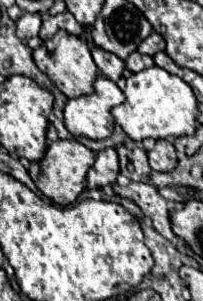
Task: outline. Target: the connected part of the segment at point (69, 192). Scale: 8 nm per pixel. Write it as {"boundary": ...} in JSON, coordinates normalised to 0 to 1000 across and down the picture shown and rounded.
{"boundary":[[[266,465],[236,478],[217,525],[197,538],[158,538],[138,571],[167,598],[167,611],[187,618],[187,631],[227,658],[246,658],[266,678],[335,684],[335,678],[374,671],[384,645],[414,631],[424,571],[453,545],[463,545],[463,505],[443,492],[424,492],[414,478],[394,478],[384,465]]]}

